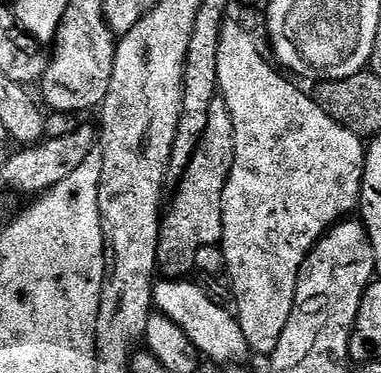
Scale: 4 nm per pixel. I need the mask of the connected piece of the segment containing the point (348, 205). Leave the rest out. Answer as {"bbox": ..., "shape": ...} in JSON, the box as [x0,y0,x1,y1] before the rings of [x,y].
{"bbox":[216,21,365,357],"shape":[[[225,21],[220,26],[220,40],[216,53],[216,86],[219,98],[224,100],[226,109],[232,118],[232,166],[228,169],[228,180],[222,193],[222,237],[219,248],[224,252],[224,271],[227,282],[230,284],[230,295],[236,299],[234,315],[239,320],[242,333],[245,334],[247,350],[270,357],[282,337],[282,329],[286,329],[286,321],[290,321],[292,303],[296,299],[296,279],[300,275],[300,266],[306,261],[306,257],[312,252],[312,247],[322,236],[335,227],[345,217],[353,214],[352,210],[360,207],[360,187],[364,184],[364,156],[365,144],[361,136],[347,131],[342,125],[338,125],[316,104],[315,98],[303,95],[288,79],[283,79],[266,60],[260,56],[256,43],[250,36],[244,35],[244,31],[238,24]]]}

